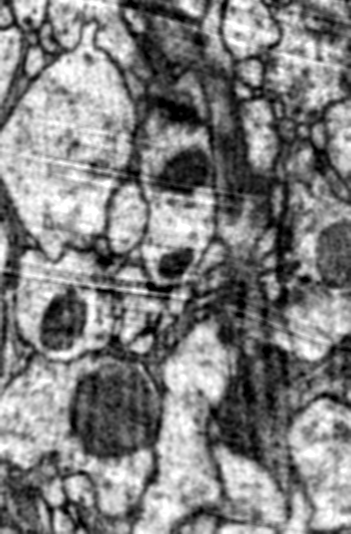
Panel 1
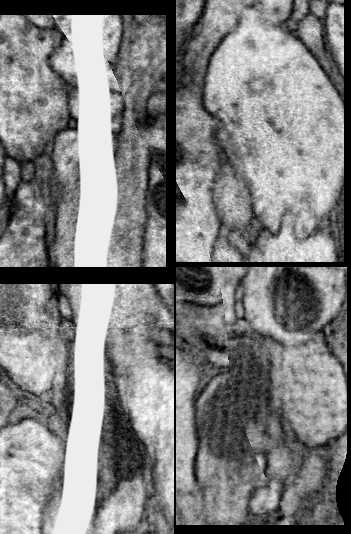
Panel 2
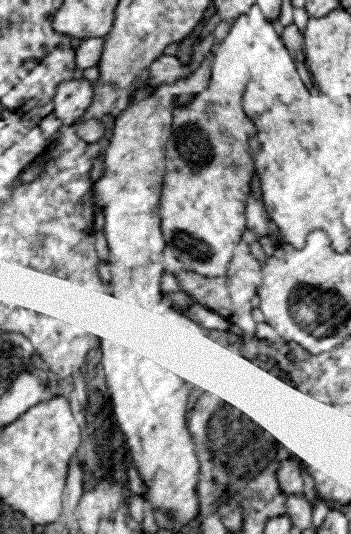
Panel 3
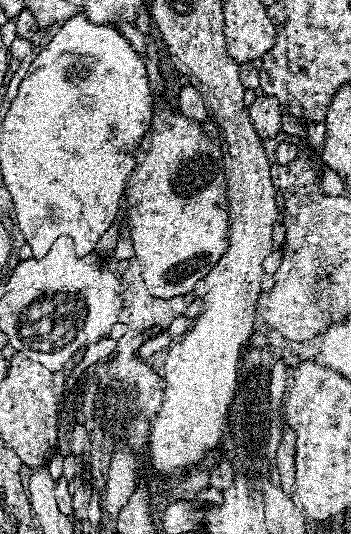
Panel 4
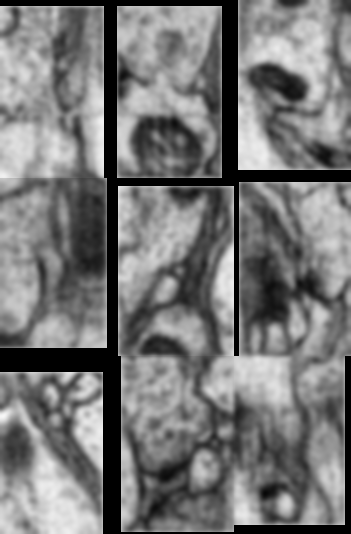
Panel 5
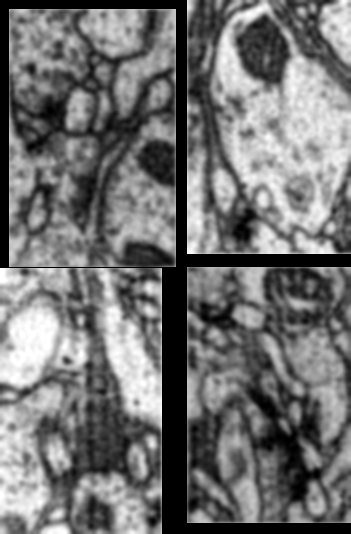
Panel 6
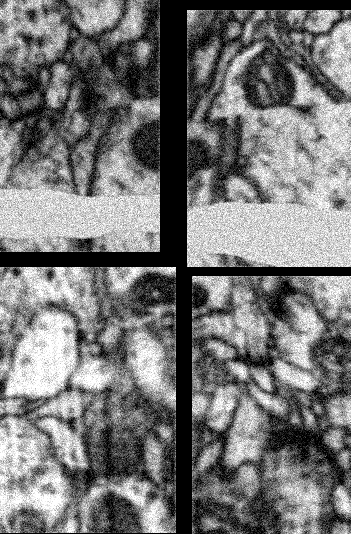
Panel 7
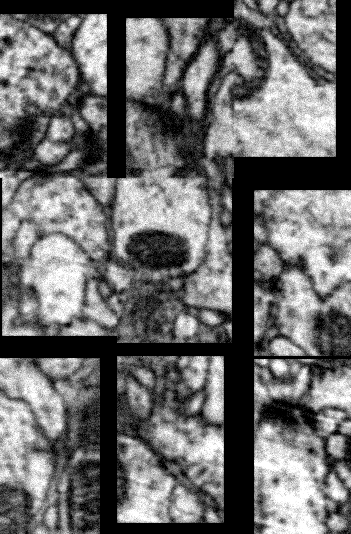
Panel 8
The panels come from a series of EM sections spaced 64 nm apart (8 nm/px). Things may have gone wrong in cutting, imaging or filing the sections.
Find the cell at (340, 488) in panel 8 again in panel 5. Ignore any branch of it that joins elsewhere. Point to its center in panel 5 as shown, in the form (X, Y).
(297, 317)

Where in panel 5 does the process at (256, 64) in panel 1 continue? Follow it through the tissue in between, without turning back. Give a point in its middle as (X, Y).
(225, 430)

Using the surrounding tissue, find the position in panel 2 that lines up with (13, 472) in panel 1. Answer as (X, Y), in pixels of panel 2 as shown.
(323, 450)

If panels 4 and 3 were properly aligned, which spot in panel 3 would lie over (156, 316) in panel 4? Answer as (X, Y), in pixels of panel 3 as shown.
(221, 297)

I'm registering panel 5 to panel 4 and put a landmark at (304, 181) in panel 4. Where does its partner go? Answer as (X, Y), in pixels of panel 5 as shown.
(31, 13)

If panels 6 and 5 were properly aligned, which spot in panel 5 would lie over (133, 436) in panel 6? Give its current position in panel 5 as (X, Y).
(246, 409)

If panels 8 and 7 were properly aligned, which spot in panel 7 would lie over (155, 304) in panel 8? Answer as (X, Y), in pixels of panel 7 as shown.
(154, 346)

